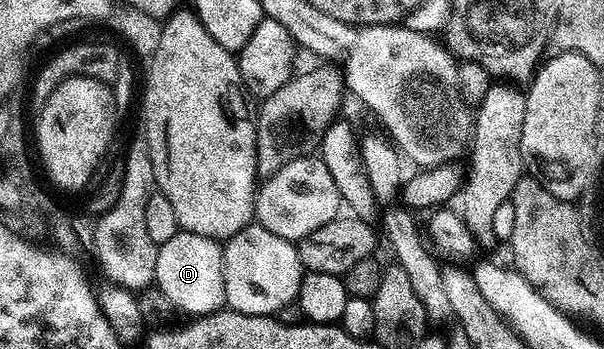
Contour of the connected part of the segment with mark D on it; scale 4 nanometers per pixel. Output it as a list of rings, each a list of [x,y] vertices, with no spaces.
[[[180,230],[169,241],[158,244],[154,286],[169,297],[169,301],[180,312],[188,311],[188,316],[202,317],[214,315],[224,310],[225,277],[223,276],[223,247],[209,237]]]

